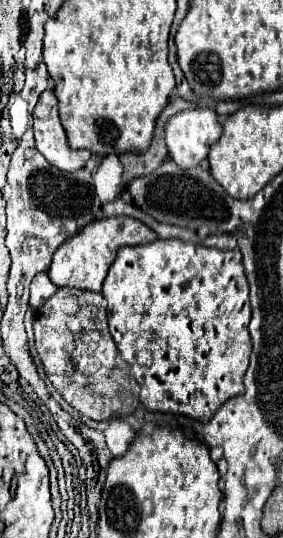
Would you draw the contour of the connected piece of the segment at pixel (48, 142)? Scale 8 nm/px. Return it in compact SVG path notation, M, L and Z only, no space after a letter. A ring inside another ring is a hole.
M46 89L40 95L32 115L34 115L36 149L48 159L48 163L68 173L74 169L82 169L84 163L90 159L90 151L84 149L76 151L68 145L66 131L60 123L58 99L52 89Z

